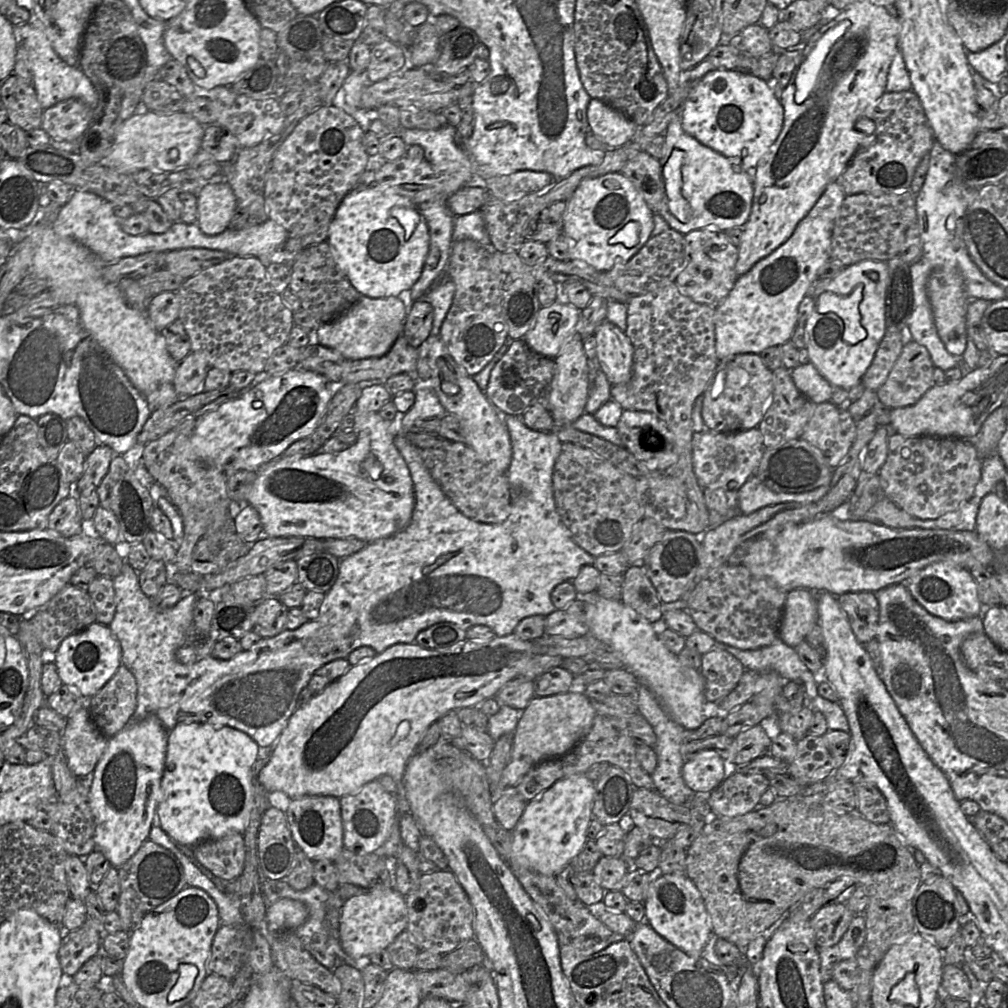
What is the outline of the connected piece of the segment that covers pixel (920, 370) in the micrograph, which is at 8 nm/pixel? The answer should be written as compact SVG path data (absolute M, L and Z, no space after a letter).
M909 340L887 380L877 390L879 404L889 409L914 405L934 387L934 369L927 348Z

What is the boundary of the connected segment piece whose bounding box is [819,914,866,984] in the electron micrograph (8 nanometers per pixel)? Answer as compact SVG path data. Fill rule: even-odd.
M864 914L855 915L840 941L826 948L819 948L822 982L832 980L832 969L836 962L853 959L866 942Z

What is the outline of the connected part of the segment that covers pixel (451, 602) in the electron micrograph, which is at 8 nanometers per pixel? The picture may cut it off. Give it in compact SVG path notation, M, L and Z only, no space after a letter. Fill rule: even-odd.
M417 374L413 375L416 378L416 385L413 389L415 393L415 402L413 406L403 415L400 415L396 421L396 436L394 437L394 444L403 457L414 487L415 506L410 523L402 531L386 537L378 539L372 543L367 544L362 550L352 554L351 556L341 559L339 563L339 573L337 580L332 588L325 593L324 602L320 608L319 616L313 620L308 620L302 626L295 630L285 630L280 634L270 637L262 638L252 649L248 651L242 651L234 658L229 660L218 660L213 657L207 657L198 660L194 664L181 664L176 658L176 651L185 646L185 636L187 629L193 623L193 612L197 604L200 593L191 594L182 598L175 606L167 609L160 608L156 604L156 599L147 597L139 585L139 573L136 572L128 562L125 562L122 567L121 573L113 579L113 587L115 591L115 616L108 626L113 635L119 641L122 652L122 664L134 675L137 683L137 705L132 717L132 721L142 721L149 716L155 716L159 719L162 725L167 731L171 731L178 724L184 723L203 723L213 726L229 726L245 732L249 735L259 746L261 747L273 747L278 740L280 734L285 729L288 721L294 711L297 709L297 700L301 691L308 686L308 683L313 674L325 664L334 661L336 659L347 659L349 654L362 646L369 646L373 648L377 654L383 652L390 646L399 643L414 643L418 633L436 623L439 622L451 622L456 624L460 629L467 631L469 628L476 625L485 625L490 627L496 636L503 637L511 633L514 633L515 628L519 622L529 616L542 615L547 617L554 612L556 607L551 600L551 593L554 588L562 582L572 582L572 580L578 575L580 569L585 565L593 565L595 557L589 554L576 544L573 539L573 535L566 527L560 514L557 511L554 489L553 489L553 473L556 460L561 452L562 442L552 431L536 431L529 428L521 419L521 416L515 416L512 414L504 413L498 410L501 418L505 421L511 438L512 444L512 460L510 466L506 472L509 488L510 488L510 503L511 513L508 518L496 524L481 523L473 519L468 518L462 514L450 501L450 499L444 494L440 486L432 478L428 468L426 467L424 460L421 457L421 448L416 447L408 441L406 433L410 431L413 425L418 420L424 420L428 418L441 417L443 418L447 413L443 405L441 404L435 390L432 387L420 380Z

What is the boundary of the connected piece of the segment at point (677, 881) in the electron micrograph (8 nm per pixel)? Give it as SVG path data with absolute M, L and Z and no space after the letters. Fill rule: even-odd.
M684 874L654 875L643 902L645 921L660 936L693 957L702 957L712 937L712 925L703 898L692 880Z

